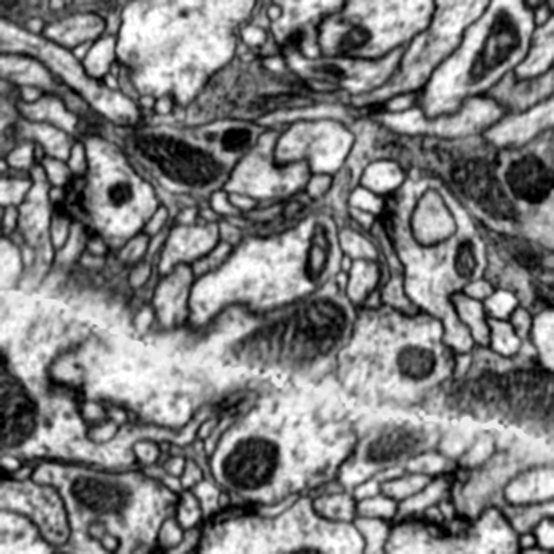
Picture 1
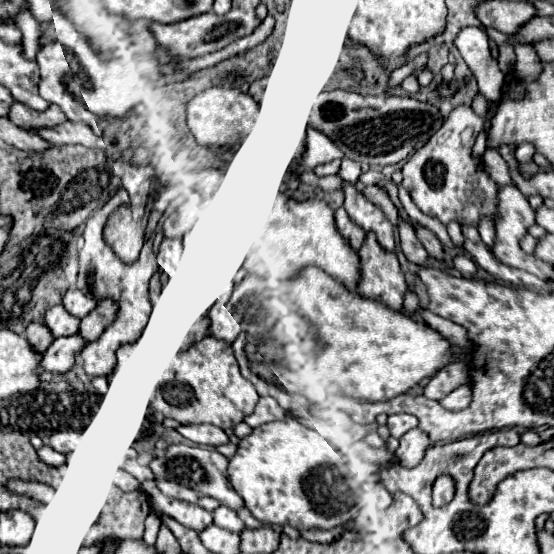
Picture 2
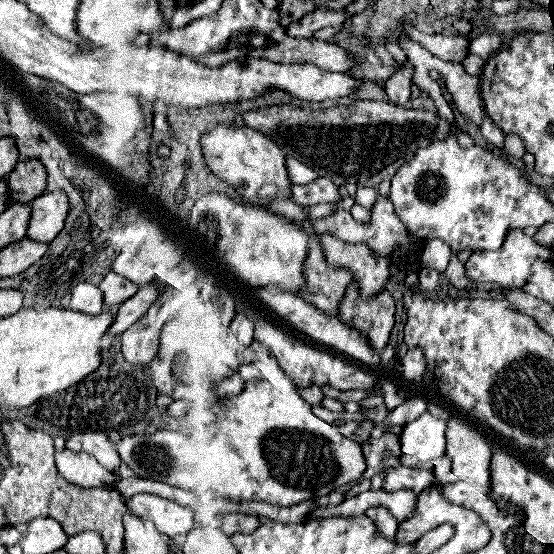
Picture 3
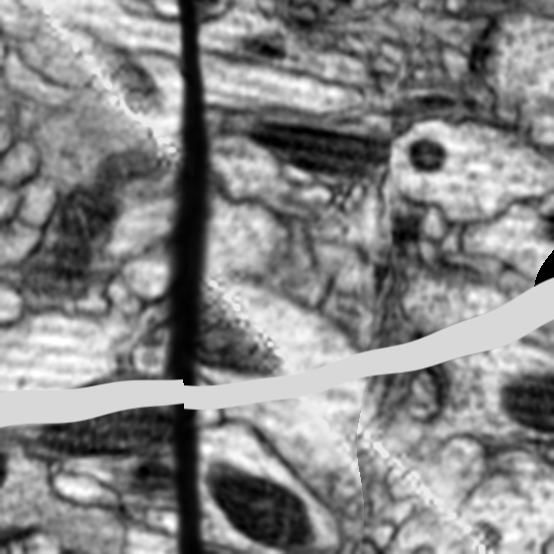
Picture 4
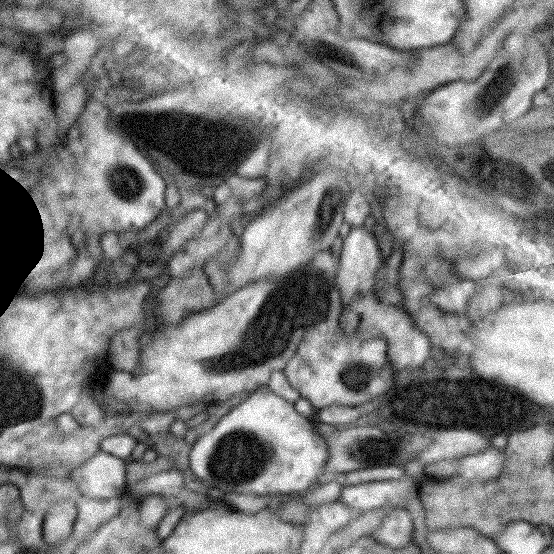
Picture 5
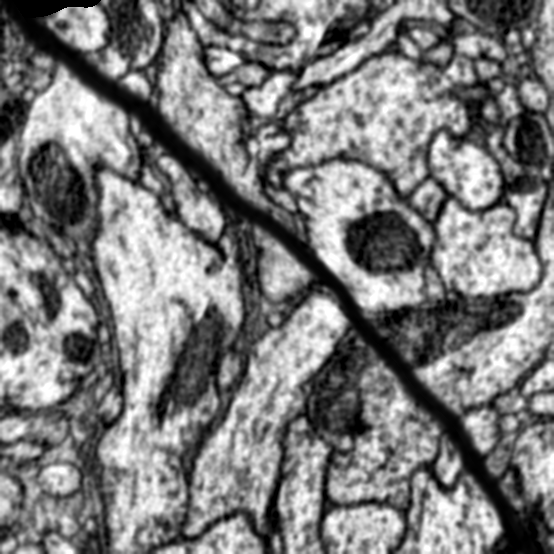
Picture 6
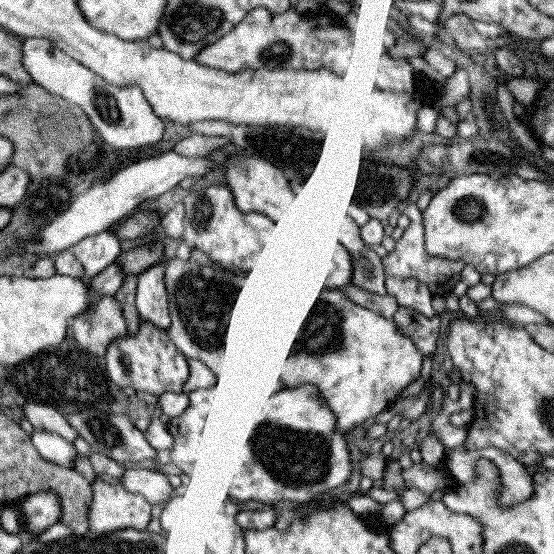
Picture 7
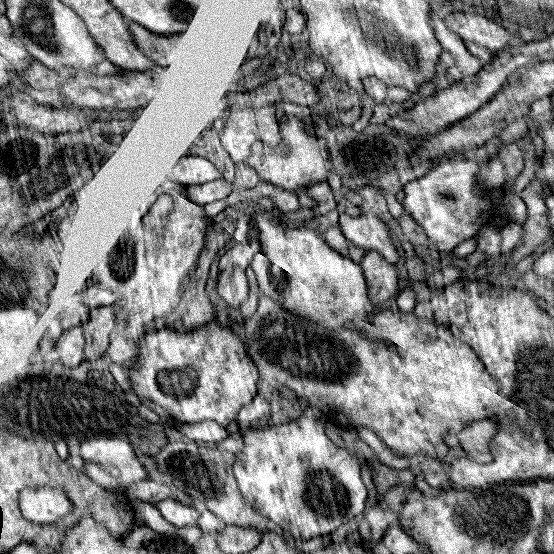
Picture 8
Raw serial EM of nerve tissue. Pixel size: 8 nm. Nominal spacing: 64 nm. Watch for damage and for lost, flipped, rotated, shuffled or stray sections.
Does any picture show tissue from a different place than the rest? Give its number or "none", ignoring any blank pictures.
6

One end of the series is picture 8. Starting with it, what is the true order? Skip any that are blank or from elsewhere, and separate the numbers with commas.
8, 1, 2, 5, 3, 4, 7

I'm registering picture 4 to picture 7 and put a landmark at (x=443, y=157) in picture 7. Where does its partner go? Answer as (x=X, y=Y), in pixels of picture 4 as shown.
(x=401, y=102)

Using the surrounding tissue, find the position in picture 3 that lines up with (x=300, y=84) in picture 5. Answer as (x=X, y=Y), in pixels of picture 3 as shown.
(x=263, y=79)

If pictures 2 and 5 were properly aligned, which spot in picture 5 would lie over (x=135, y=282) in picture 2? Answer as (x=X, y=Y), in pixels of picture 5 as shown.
(x=422, y=246)

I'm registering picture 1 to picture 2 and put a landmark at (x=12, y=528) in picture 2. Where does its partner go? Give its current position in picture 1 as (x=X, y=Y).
(x=548, y=532)

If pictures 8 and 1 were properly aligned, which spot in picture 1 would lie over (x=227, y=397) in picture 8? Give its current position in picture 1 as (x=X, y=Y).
(x=370, y=375)

